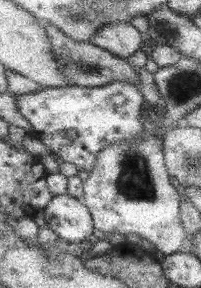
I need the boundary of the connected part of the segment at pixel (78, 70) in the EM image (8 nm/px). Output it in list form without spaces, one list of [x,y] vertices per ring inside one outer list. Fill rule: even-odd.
[[[48,23],[45,28],[48,30],[48,38],[52,40],[52,50],[56,52],[56,60],[60,62],[60,71],[65,74],[69,85],[100,87],[114,82],[128,82],[138,86],[138,72],[134,66],[128,64],[126,59],[104,50],[104,47],[96,46],[91,41],[76,41],[54,24]]]

